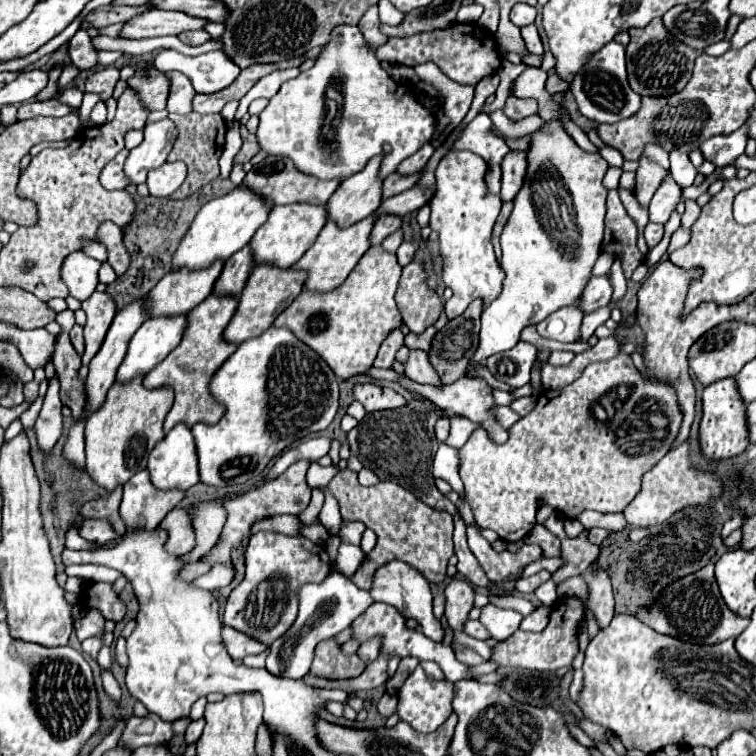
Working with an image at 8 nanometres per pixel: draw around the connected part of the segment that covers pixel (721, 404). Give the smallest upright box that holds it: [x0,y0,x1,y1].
[699,379,747,461]

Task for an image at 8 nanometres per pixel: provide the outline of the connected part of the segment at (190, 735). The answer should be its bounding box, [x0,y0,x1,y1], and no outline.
[185,719,205,743]

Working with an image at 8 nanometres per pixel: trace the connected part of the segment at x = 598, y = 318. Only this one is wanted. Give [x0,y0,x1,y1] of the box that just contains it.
[577,307,609,343]

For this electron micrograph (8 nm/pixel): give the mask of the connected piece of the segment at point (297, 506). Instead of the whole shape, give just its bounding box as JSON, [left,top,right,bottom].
[199,461,311,569]

